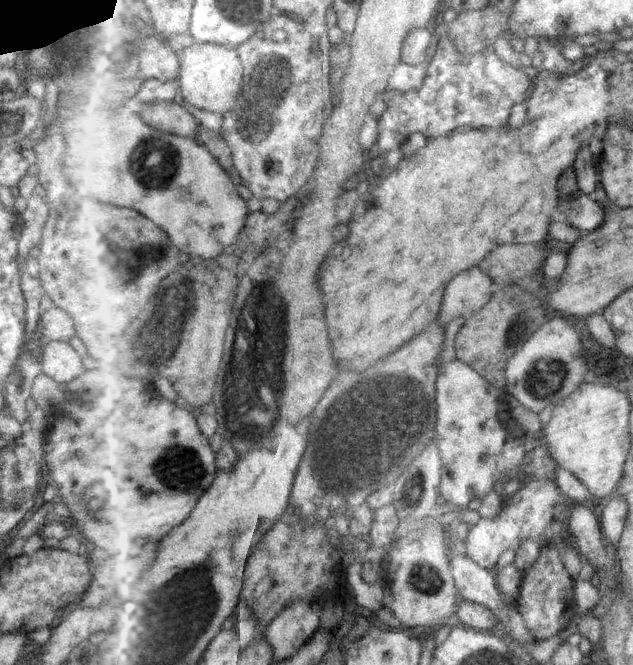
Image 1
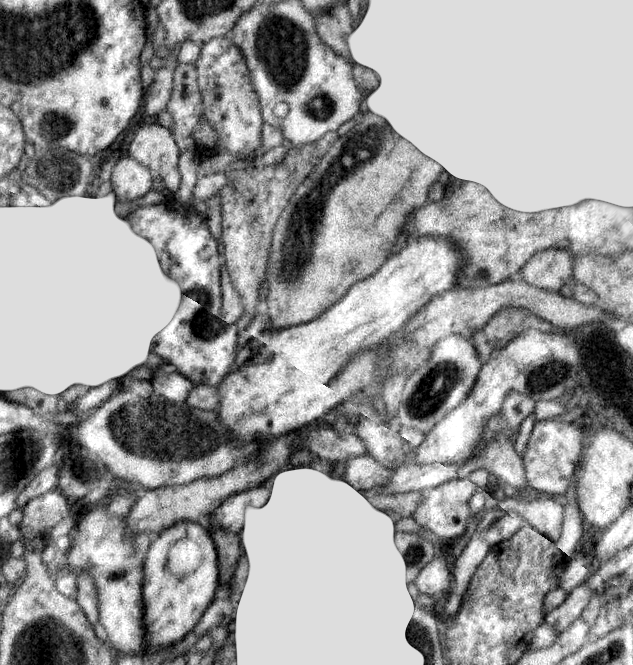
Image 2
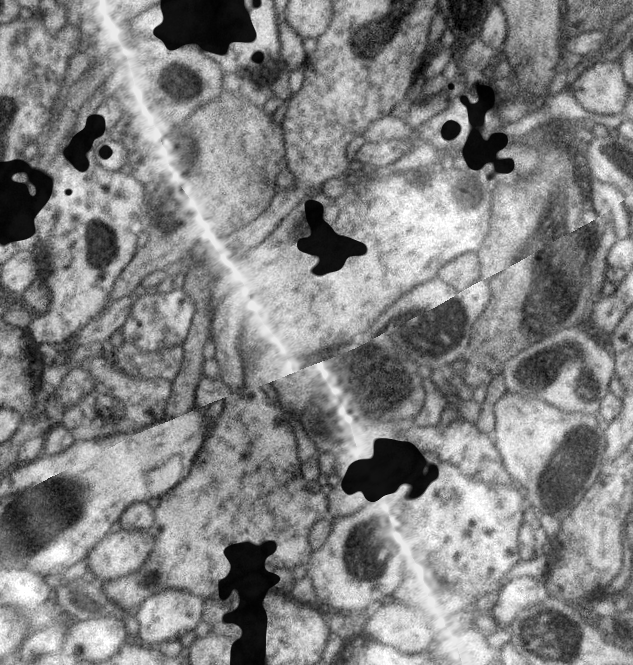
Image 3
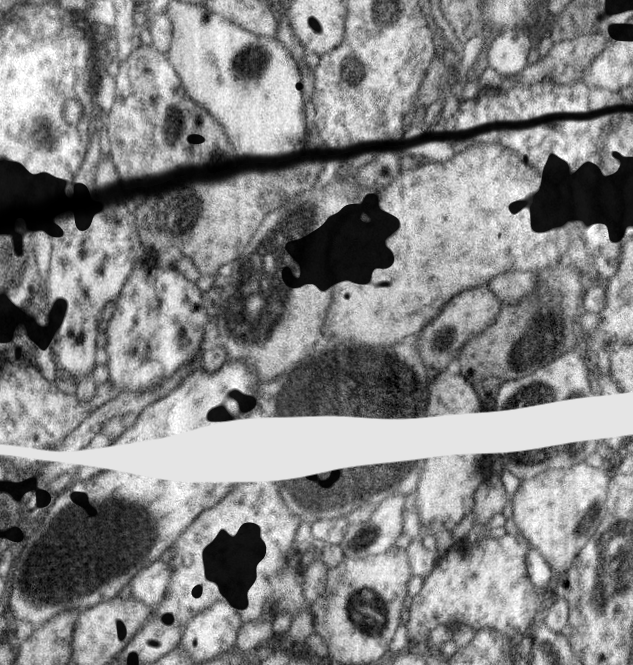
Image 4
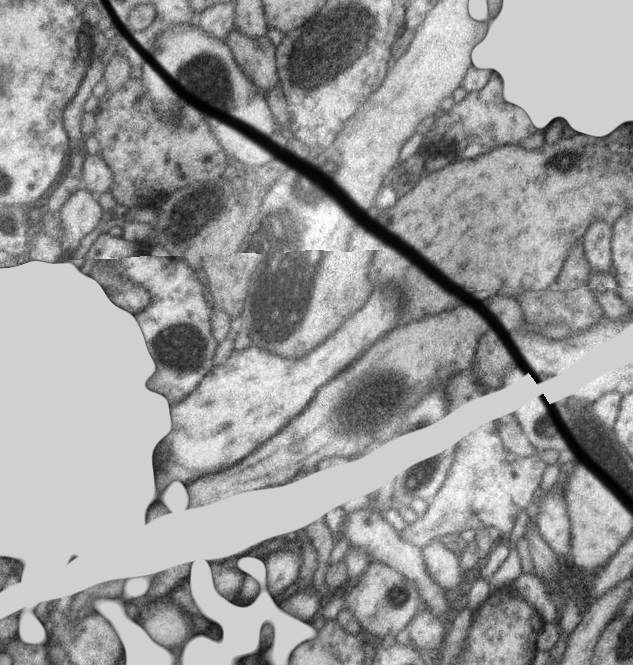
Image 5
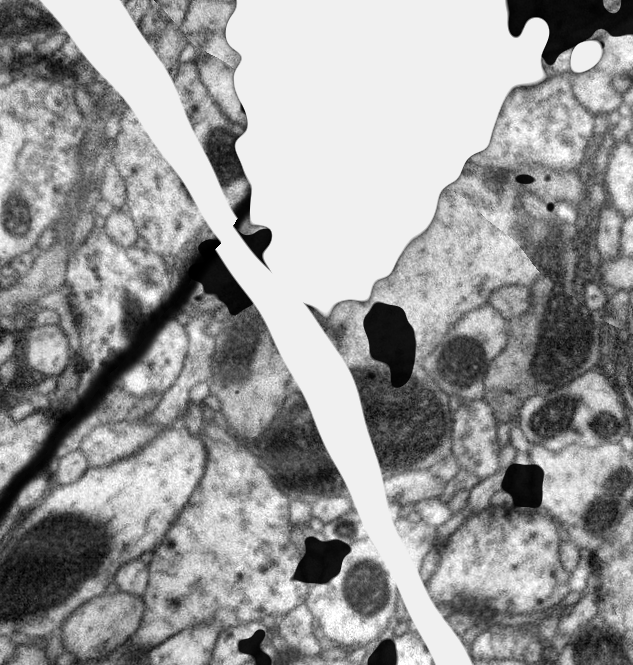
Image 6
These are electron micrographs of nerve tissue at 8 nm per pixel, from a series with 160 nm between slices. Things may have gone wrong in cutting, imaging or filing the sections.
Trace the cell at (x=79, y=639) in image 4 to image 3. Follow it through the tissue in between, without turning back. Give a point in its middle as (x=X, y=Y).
(x=120, y=553)

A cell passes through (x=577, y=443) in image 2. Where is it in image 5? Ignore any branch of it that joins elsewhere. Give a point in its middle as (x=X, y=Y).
(x=553, y=524)

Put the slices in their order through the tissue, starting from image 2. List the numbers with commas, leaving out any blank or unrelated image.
2, 5, 1, 4, 6, 3

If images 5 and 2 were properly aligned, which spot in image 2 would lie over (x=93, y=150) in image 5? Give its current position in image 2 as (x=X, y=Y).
(x=147, y=107)

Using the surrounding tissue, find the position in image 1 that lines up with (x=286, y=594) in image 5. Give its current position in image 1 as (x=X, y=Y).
(x=322, y=600)

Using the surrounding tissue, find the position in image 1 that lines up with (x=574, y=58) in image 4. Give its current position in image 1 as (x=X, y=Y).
(x=475, y=27)

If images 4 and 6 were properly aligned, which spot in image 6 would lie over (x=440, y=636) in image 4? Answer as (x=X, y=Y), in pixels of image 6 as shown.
(x=455, y=606)

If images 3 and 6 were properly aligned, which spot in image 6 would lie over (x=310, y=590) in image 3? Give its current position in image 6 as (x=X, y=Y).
(x=320, y=629)

